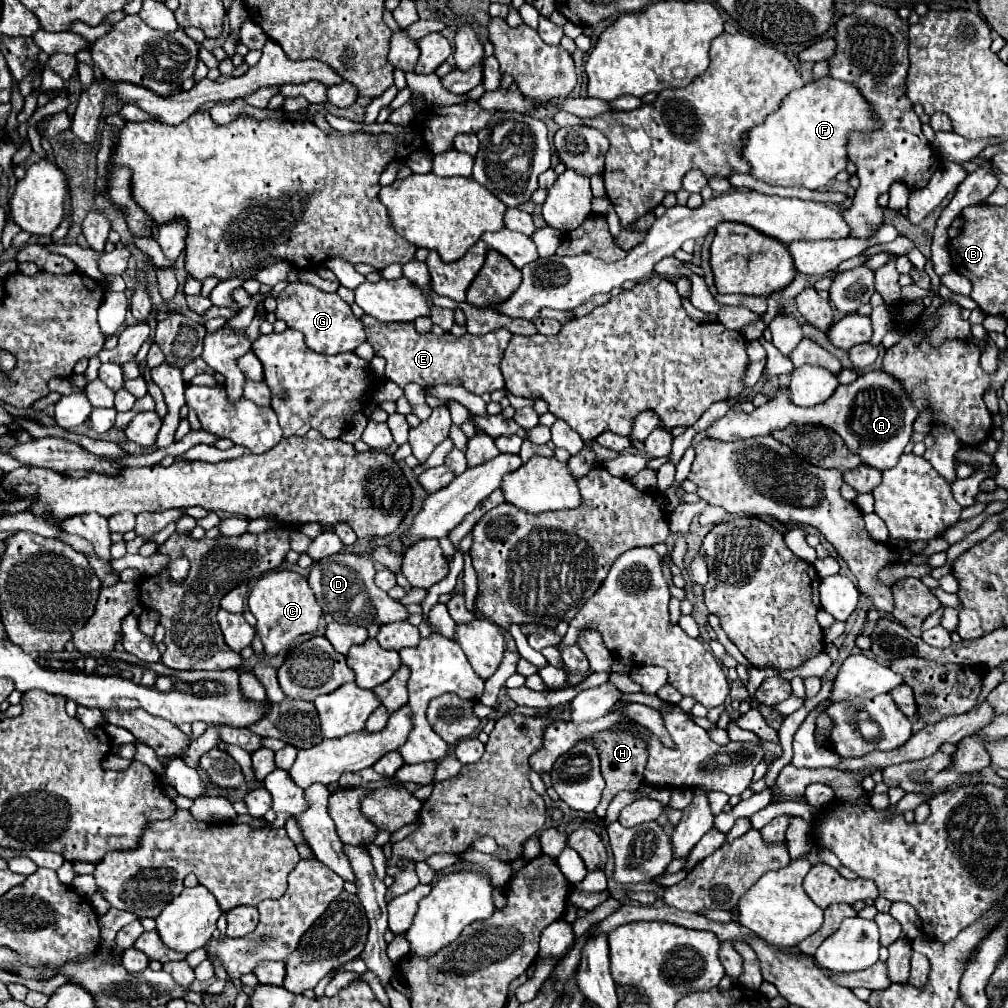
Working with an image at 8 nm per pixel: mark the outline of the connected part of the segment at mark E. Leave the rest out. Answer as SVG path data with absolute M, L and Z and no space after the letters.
M368 315L362 317L362 323L366 329L366 341L374 347L376 355L386 359L386 379L398 383L400 387L418 383L428 389L440 383L460 381L460 385L474 395L492 393L504 387L500 361L512 337L506 329L496 329L480 337L468 333L456 337L450 331L438 337L432 331L418 333L414 323L380 323Z

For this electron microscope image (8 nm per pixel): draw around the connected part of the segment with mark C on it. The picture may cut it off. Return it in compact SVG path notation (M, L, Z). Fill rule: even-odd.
M288 569L270 571L264 577L260 577L248 597L248 607L258 621L256 631L264 643L264 651L268 657L278 655L298 635L314 633L322 617L322 607L316 603L306 577Z

